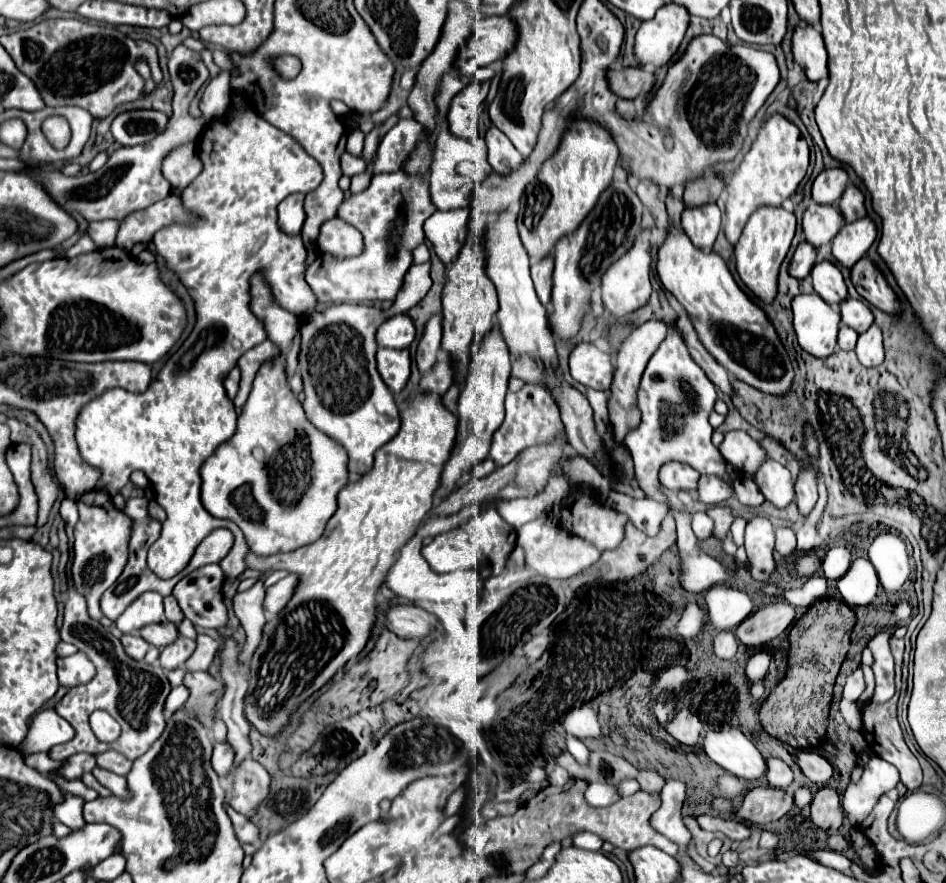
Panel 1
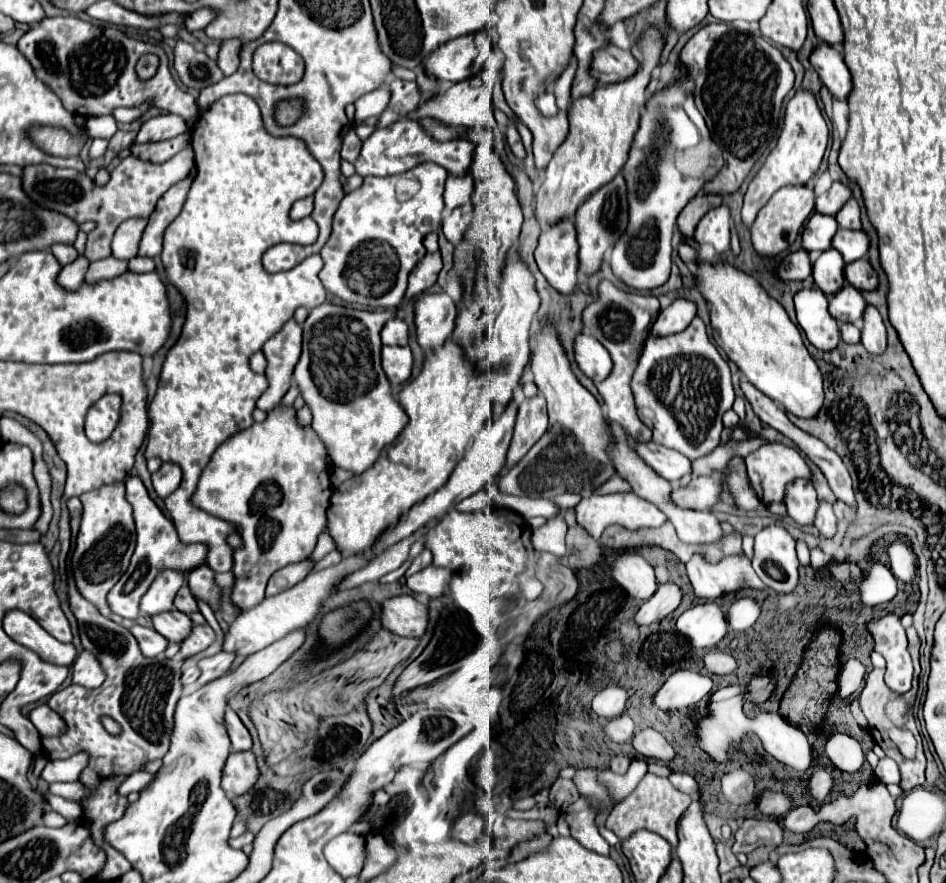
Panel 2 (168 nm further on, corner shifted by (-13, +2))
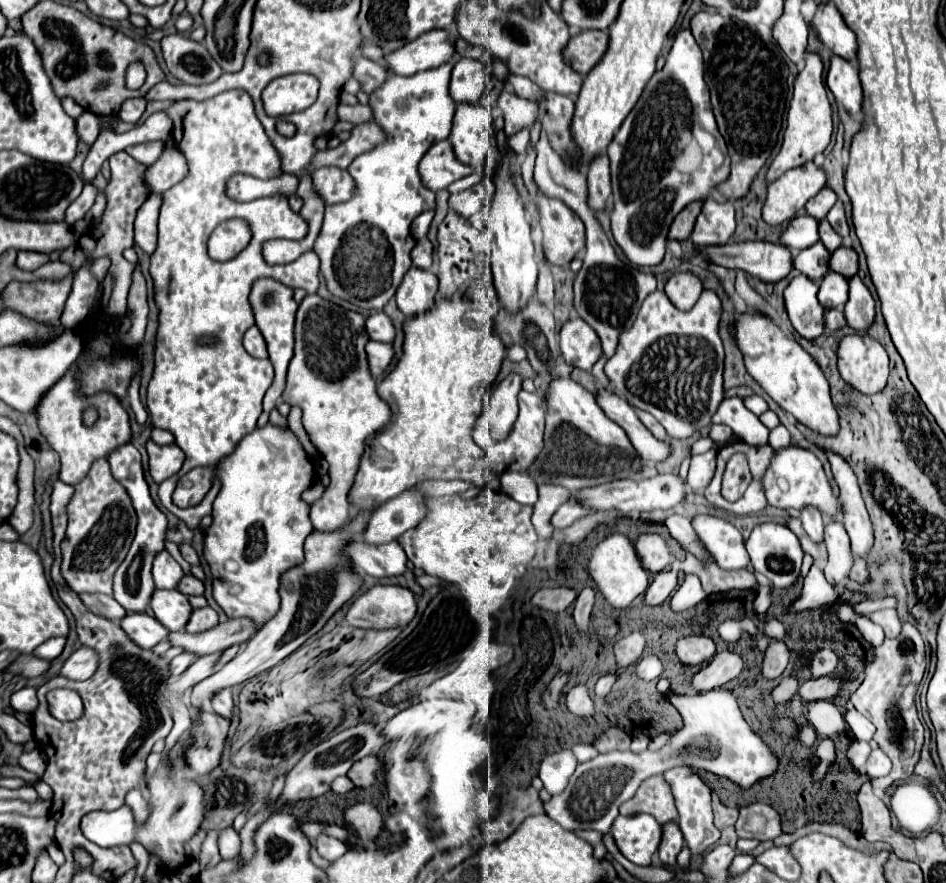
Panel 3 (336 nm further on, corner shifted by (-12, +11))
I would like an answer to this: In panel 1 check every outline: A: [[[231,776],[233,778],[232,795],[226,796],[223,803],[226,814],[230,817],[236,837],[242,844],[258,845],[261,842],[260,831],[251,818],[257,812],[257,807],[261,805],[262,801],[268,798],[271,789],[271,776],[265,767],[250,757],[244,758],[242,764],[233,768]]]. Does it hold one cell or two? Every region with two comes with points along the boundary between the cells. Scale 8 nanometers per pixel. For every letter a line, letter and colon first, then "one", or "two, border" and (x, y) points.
A: two, border (229, 797), (228, 803), (235, 810), (250, 818)

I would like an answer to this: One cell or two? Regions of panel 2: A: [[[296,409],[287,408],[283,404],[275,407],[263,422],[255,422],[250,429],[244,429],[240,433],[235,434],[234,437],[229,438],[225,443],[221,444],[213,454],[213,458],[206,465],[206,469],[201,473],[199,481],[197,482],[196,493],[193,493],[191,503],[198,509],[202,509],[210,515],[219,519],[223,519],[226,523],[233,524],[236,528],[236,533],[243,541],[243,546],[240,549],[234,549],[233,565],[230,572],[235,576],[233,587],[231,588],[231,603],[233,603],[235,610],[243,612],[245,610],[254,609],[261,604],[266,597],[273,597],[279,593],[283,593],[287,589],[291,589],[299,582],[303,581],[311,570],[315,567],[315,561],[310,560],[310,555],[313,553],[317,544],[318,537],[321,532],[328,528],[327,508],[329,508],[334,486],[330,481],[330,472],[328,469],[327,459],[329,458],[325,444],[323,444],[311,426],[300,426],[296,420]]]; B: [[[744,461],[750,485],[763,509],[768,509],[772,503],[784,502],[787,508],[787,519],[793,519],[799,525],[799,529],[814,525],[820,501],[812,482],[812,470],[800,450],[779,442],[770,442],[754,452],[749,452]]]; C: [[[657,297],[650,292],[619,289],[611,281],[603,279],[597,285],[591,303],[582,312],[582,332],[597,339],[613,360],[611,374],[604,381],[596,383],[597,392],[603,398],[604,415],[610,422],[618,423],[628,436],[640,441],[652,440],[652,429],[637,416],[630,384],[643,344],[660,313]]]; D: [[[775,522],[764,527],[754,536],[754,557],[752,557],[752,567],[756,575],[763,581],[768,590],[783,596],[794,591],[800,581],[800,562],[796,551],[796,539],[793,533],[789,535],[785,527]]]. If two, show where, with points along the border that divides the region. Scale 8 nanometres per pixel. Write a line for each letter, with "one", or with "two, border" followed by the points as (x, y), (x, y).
A: two, border (309, 560), (292, 562), (279, 568), (267, 581), (265, 587), (266, 596)
B: two, border (811, 482), (802, 477), (796, 478), (785, 489), (784, 502)
C: one
D: one

